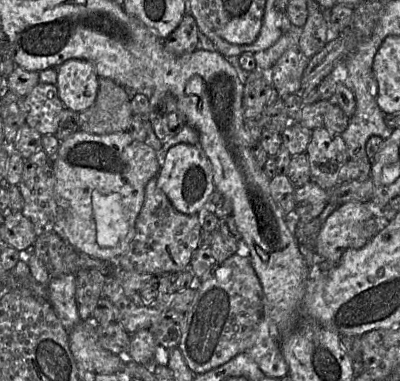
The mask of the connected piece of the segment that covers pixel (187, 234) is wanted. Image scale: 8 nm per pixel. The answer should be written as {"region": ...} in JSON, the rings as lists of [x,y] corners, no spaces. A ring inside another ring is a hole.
{"region":[[[156,177],[145,187],[143,206],[135,223],[135,234],[128,250],[119,257],[119,269],[147,273],[180,273],[188,270],[193,252],[199,247],[203,214],[179,212],[157,184]]]}

